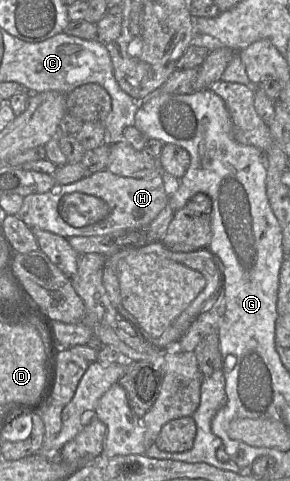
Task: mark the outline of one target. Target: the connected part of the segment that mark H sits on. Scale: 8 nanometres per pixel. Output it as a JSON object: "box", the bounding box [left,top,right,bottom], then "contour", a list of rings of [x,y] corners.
{"box":[16,169,169,239],"contour":[[[104,169],[71,184],[57,185],[48,192],[25,196],[16,215],[31,228],[49,231],[67,239],[73,236],[102,236],[113,232],[125,235],[147,228],[168,203],[169,195],[162,172],[153,177],[131,178]]]}

